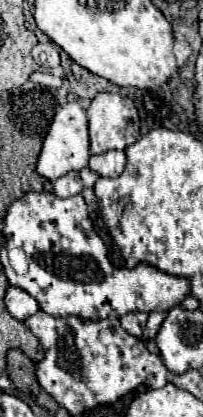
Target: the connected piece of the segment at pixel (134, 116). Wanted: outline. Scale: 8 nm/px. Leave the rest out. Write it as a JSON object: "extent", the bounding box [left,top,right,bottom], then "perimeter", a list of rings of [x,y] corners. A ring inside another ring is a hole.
{"extent":[87,92,139,154],"perimeter":[[[101,92],[91,100],[87,108],[89,116],[89,136],[91,136],[91,154],[103,154],[107,150],[125,150],[127,146],[139,140],[139,112],[131,98],[115,94],[115,92]]]}

